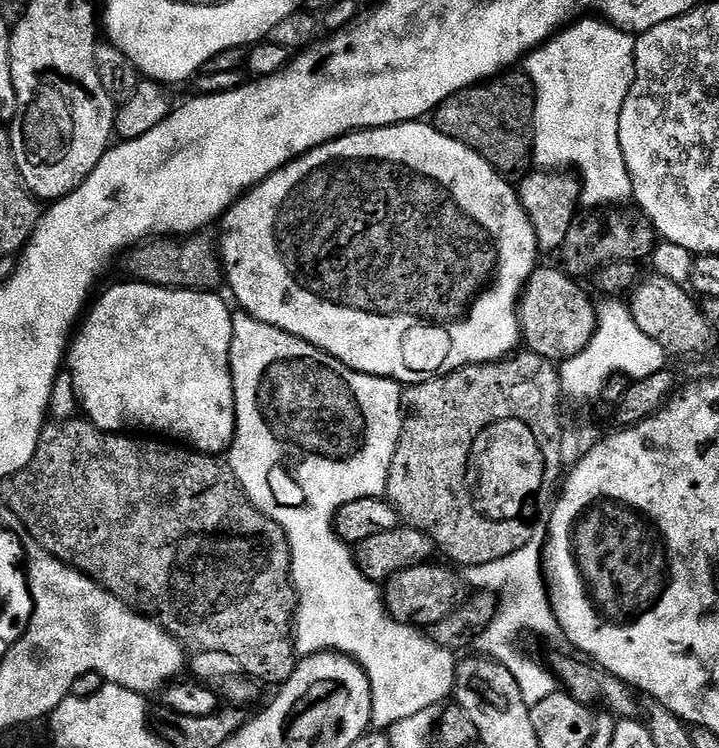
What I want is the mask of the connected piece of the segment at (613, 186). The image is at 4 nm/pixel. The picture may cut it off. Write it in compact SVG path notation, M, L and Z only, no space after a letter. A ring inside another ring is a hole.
M580 18L556 33L551 40L533 48L526 57L526 75L532 79L536 93L536 106L532 109L532 159L544 170L575 170L578 173L580 185L580 204L588 210L604 210L609 206L624 206L633 199L632 179L630 170L626 170L626 158L622 158L622 146L618 138L618 122L622 114L622 106L626 102L626 94L630 94L630 86L636 77L636 41L637 37L631 32L624 32L613 24L600 18Z

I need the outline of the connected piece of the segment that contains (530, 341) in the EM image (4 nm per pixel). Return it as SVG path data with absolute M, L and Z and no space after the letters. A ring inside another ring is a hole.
M537 267L520 293L520 335L527 351L537 352L553 362L578 354L596 332L597 305L579 288L577 281L559 267Z

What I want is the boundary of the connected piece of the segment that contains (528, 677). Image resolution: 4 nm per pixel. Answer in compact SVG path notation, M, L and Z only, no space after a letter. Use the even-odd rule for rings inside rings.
M533 531L530 542L522 546L522 550L514 550L514 554L506 554L506 558L498 558L498 562L486 562L482 566L464 568L462 580L472 590L495 592L498 597L496 616L490 626L482 633L483 651L494 654L501 662L510 662L514 682L518 682L518 690L522 690L522 698L527 704L542 702L542 698L550 698L558 690L558 681L547 667L544 668L536 660L520 653L516 639L523 632L533 632L536 636L561 635L560 623L556 620L556 612L548 597L548 584L544 581L544 542L543 531Z

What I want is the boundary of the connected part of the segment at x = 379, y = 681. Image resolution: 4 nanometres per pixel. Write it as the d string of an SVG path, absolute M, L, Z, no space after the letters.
M236 310L232 314L232 345L230 346L230 366L232 367L232 385L234 386L234 402L236 403L236 436L232 446L226 453L226 463L236 475L240 488L248 496L248 501L257 508L266 518L278 522L288 539L288 549L292 551L292 585L296 588L296 614L292 625L294 648L301 657L313 656L315 652L340 652L343 656L359 664L360 669L368 676L372 691L372 722L371 727L376 730L393 728L402 718L410 718L427 708L436 708L443 705L453 695L456 687L457 657L449 649L438 646L432 641L431 635L421 629L403 624L393 618L384 605L384 594L381 585L374 580L368 580L356 565L353 549L345 544L336 533L336 515L340 508L350 502L358 502L362 498L383 497L388 490L388 471L390 462L394 458L394 450L400 441L404 413L402 411L402 388L394 380L387 380L381 376L371 376L355 372L338 362L321 348L316 348L302 338L292 336L289 332L278 330L258 318L254 318L246 311Z

